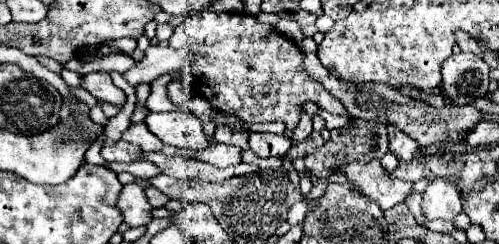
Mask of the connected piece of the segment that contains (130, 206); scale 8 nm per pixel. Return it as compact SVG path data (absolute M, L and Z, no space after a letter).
M130 183L124 185L118 197L116 207L122 213L122 219L130 225L130 227L140 227L140 225L148 225L152 221L150 217L150 203L144 195L144 189L138 183Z

